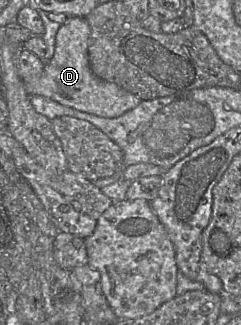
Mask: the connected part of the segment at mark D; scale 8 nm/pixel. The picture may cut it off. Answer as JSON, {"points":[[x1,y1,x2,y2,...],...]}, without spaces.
{"points":[[72,17,61,25,56,33,55,49,52,59,44,64,43,72,33,81,25,81,25,90,29,96,41,95,64,106,104,118,116,118,135,108,141,100,119,86,98,79,91,71,88,60,88,41,90,27,85,17]]}

